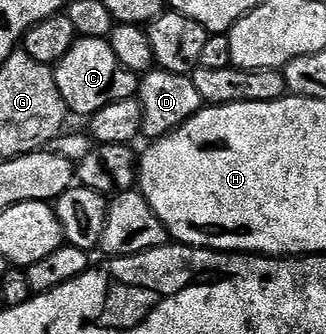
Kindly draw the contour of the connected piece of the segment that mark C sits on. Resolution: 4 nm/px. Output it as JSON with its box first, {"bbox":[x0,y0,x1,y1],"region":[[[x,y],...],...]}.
{"bbox":[53,37,138,119],"region":[[[82,37],[63,55],[63,59],[53,70],[55,83],[59,87],[59,95],[63,95],[63,103],[70,114],[78,113],[82,119],[93,116],[95,111],[103,111],[111,103],[119,103],[123,99],[131,99],[137,95],[138,74],[133,73],[115,55],[106,39]]]}

